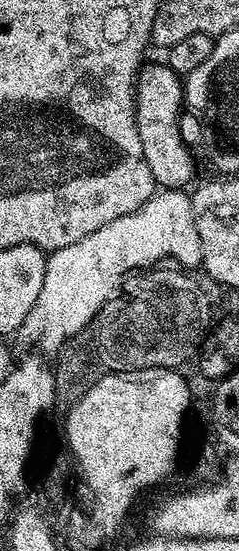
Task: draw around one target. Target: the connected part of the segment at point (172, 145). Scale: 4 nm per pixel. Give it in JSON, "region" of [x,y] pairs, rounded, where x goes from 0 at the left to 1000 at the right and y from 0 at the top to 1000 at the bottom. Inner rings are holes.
{"region":[[[699,114],[623,118],[573,140],[565,221],[590,245],[590,274],[607,274],[607,296],[623,296],[623,310],[640,310],[653,338],[762,345],[820,327],[824,305],[824,294],[757,252],[749,236],[749,209],[766,203],[766,147]]]}

